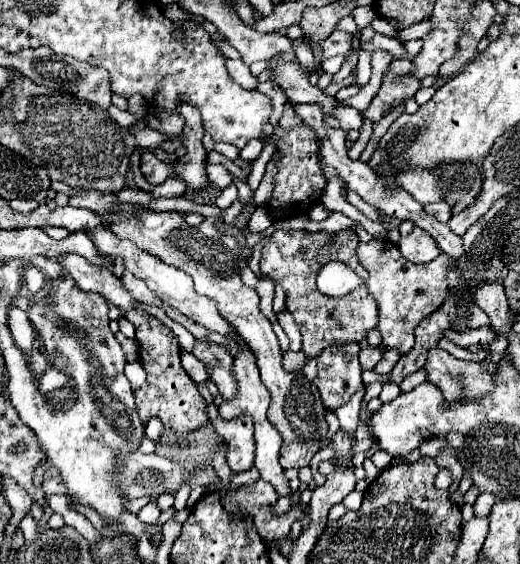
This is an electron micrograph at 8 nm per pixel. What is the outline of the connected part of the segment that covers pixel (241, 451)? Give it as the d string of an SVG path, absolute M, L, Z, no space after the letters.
M209 404L207 412L227 442L227 464L235 472L249 470L253 466L253 424L249 424L249 420L223 420L215 404Z

